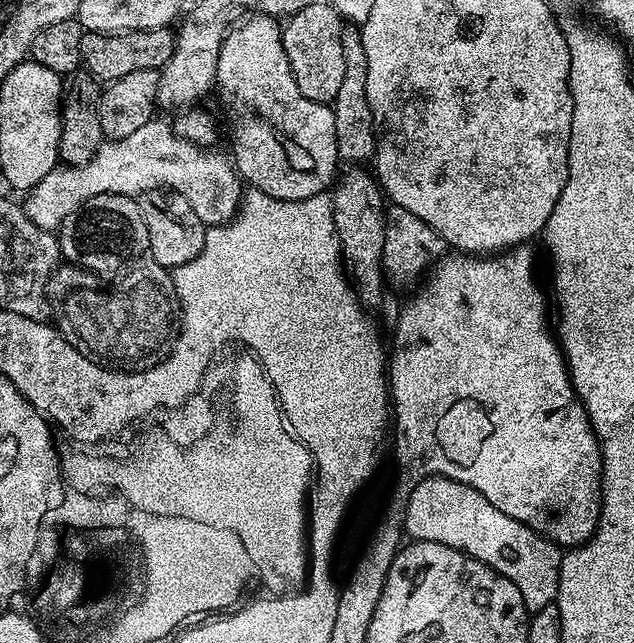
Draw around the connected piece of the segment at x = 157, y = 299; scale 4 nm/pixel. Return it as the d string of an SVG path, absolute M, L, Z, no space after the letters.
M151 258L137 259L131 268L128 292L103 292L92 285L93 277L85 269L75 266L57 267L48 286L50 312L61 334L84 355L121 370L139 369L159 357L169 347L180 318L171 271Z

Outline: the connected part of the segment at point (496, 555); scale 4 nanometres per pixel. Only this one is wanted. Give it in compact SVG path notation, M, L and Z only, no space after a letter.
M425 476L418 484L420 500L411 501L420 516L405 515L402 528L412 540L442 542L470 558L490 566L498 574L510 578L522 594L529 613L542 610L542 606L556 603L558 574L560 573L561 545L539 536L530 526L502 514L491 502L486 502L478 490L445 476Z

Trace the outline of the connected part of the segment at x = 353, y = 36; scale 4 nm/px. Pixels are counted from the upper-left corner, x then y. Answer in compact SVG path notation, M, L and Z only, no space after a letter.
M345 27L342 34L342 58L346 58L346 71L342 73L342 87L331 102L334 114L334 134L338 146L338 157L341 161L371 161L378 143L376 120L372 117L370 102L366 102L366 50L362 50L362 38L359 27Z

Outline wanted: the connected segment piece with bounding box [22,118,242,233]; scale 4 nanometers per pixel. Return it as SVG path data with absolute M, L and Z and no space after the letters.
M153 118L126 138L104 142L85 164L52 168L38 186L28 189L22 207L34 226L55 233L64 219L78 210L78 206L90 202L90 198L98 198L98 194L122 194L136 198L152 188L163 188L186 198L205 226L223 224L240 207L242 180L233 161L225 153L224 157L222 153L212 151L216 150L191 144L179 136L169 121L167 124L160 118Z

